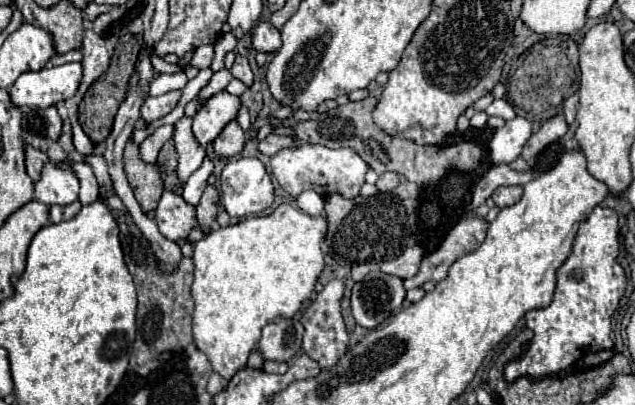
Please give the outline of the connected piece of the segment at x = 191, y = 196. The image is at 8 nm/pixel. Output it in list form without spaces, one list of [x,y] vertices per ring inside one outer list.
[[[205,156],[203,164],[189,176],[189,180],[183,184],[183,198],[189,202],[189,204],[197,204],[201,194],[203,194],[203,188],[207,184],[207,178],[211,176],[213,172],[213,162],[209,156]]]

